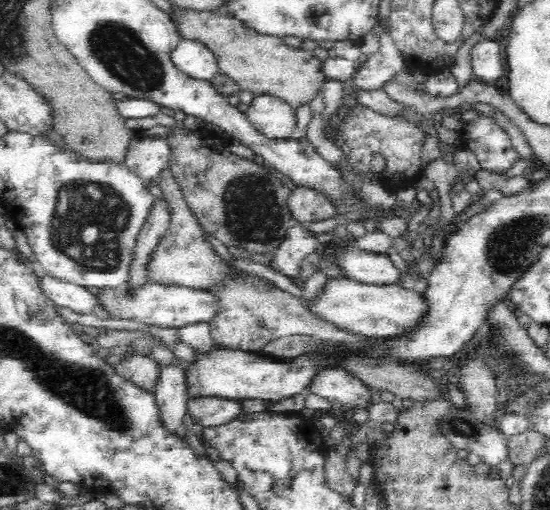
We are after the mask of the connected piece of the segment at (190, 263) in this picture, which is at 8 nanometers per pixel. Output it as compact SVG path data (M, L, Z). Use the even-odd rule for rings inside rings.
M165 168L161 180L161 191L163 191L163 200L169 213L170 224L165 235L161 238L158 248L153 254L149 271L151 281L159 282L167 286L186 286L194 289L203 289L209 291L213 288L225 288L225 286L245 285L253 283L256 277L249 272L244 272L241 268L232 266L232 262L225 260L213 242L207 240L206 233L200 227L198 219L188 208L181 189L174 181L171 169Z

